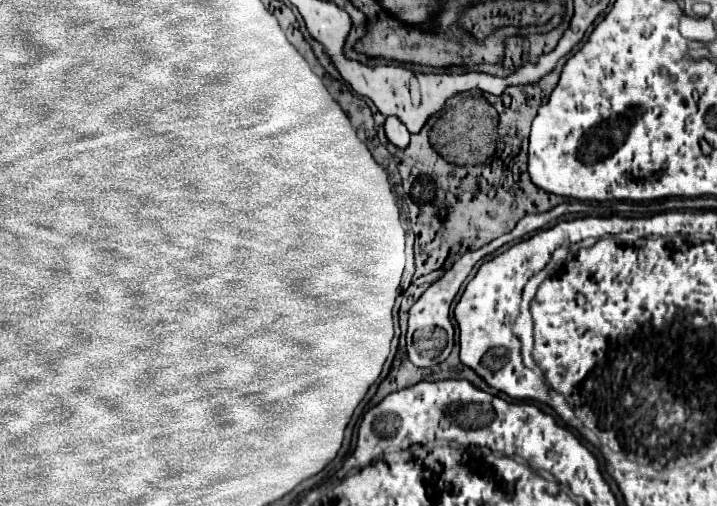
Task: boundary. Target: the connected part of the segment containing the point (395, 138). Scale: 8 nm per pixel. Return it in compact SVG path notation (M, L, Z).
M388 116L384 128L386 128L388 140L390 140L396 148L408 148L408 144L410 144L410 132L408 132L408 128L406 128L400 120L396 120L394 116Z

